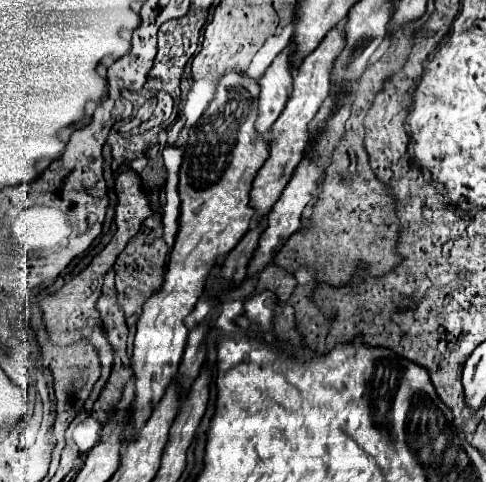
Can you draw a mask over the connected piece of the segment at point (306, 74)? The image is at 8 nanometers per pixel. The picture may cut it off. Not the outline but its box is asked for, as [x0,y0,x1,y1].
[250,21,346,219]

